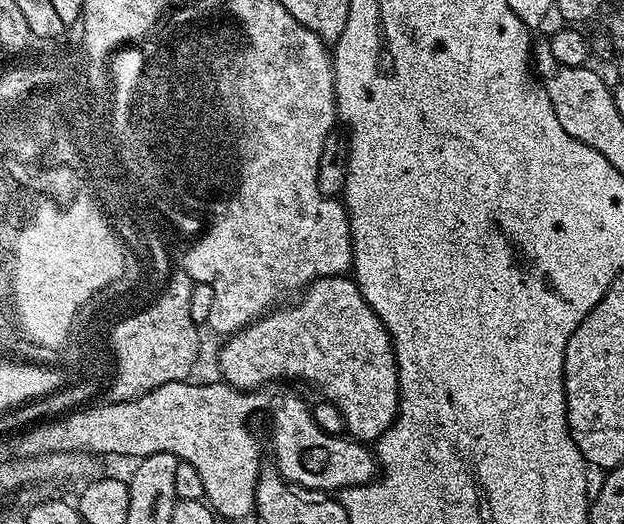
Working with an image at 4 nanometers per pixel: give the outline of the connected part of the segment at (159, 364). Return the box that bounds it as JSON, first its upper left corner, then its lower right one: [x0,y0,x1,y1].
[107,269,202,403]

